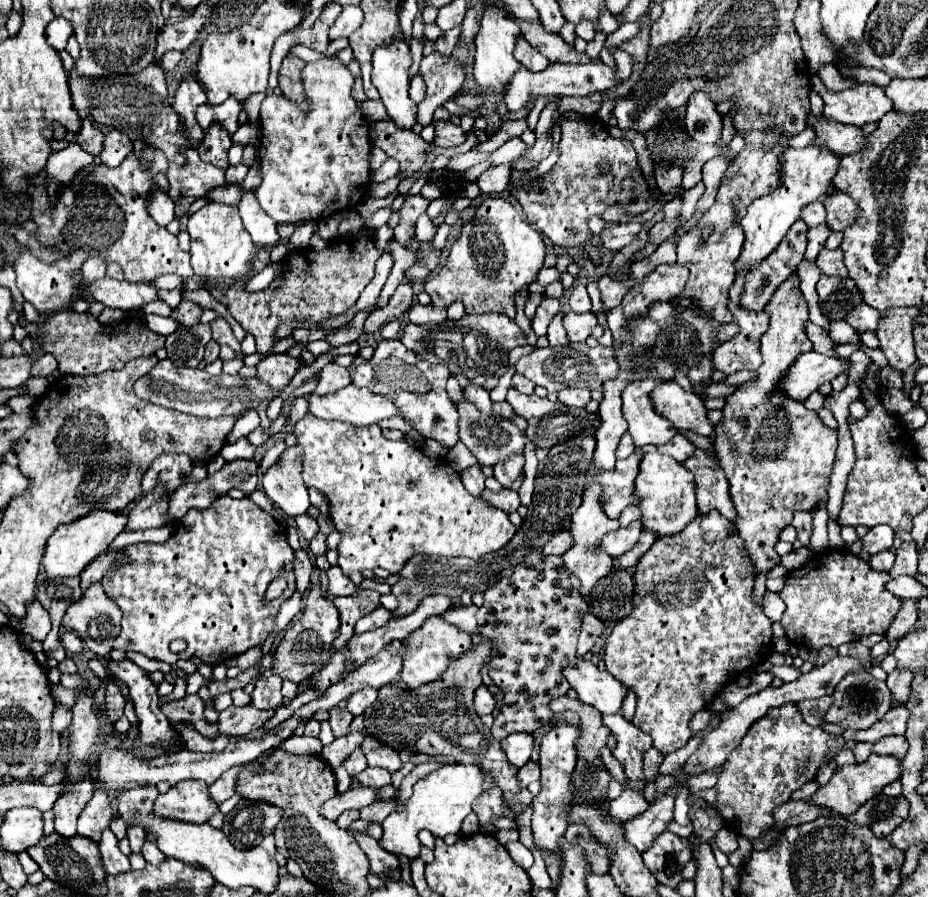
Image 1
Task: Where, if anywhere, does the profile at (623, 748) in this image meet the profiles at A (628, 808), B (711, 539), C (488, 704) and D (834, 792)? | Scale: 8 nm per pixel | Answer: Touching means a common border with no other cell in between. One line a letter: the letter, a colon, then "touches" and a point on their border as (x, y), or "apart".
A: touches (633, 789)
B: touches (644, 732)
C: apart
D: apart

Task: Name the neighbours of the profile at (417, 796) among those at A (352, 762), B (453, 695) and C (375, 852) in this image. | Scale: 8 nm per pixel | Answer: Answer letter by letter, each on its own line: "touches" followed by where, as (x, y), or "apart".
A: apart
B: touches (476, 764)
C: touches (385, 848)

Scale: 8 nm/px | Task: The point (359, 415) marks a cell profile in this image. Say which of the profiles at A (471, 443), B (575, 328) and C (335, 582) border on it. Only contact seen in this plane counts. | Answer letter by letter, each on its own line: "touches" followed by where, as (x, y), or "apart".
A: apart
B: apart
C: apart

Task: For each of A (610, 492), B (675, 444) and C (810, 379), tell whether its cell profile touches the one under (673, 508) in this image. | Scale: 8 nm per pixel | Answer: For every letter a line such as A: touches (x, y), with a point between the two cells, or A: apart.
A: touches (635, 488)
B: touches (670, 456)
C: apart

